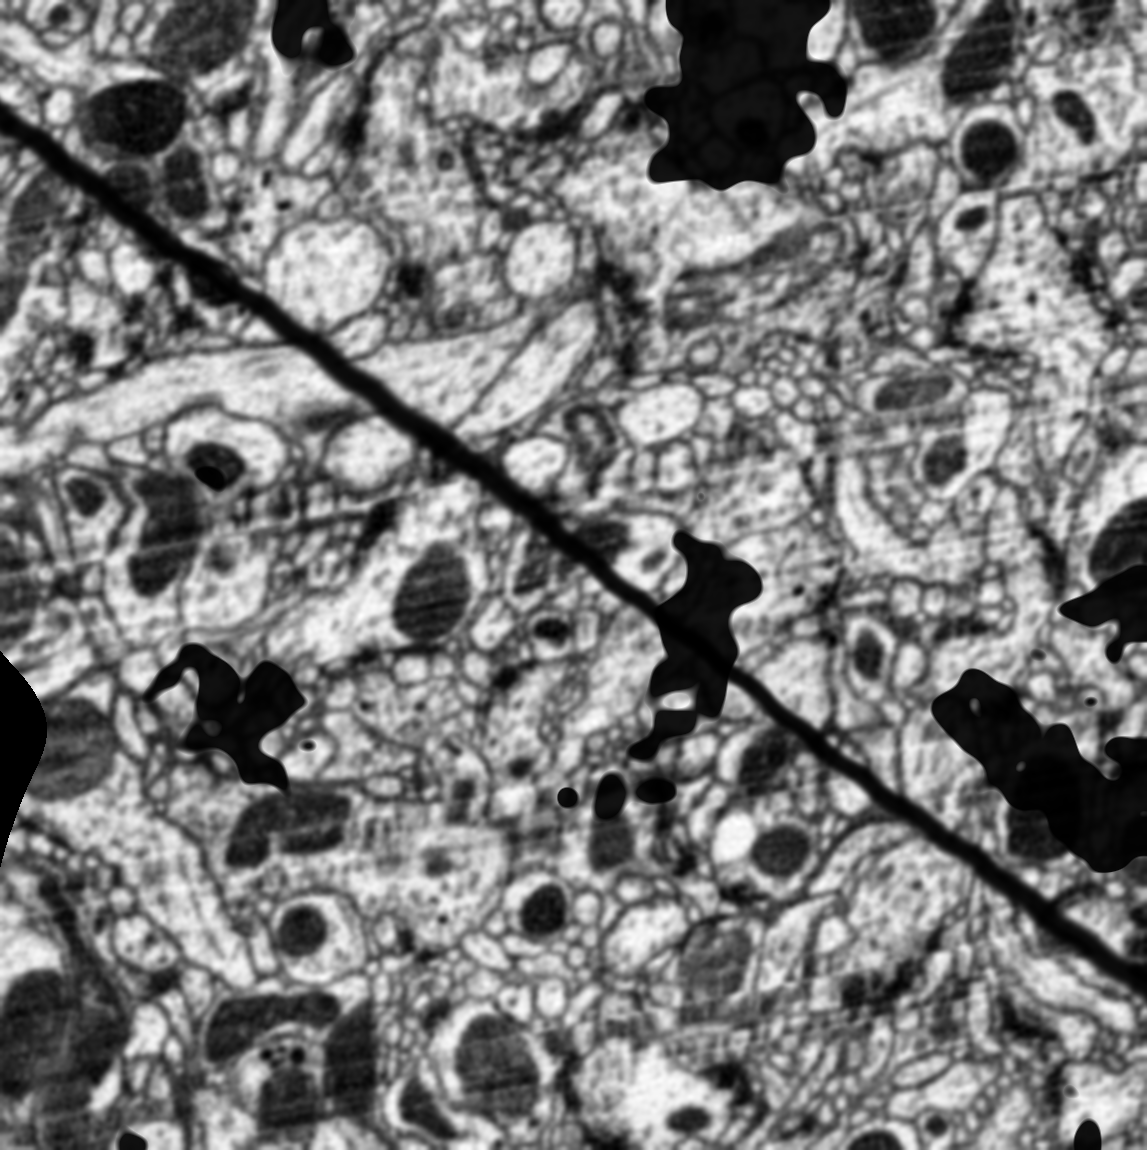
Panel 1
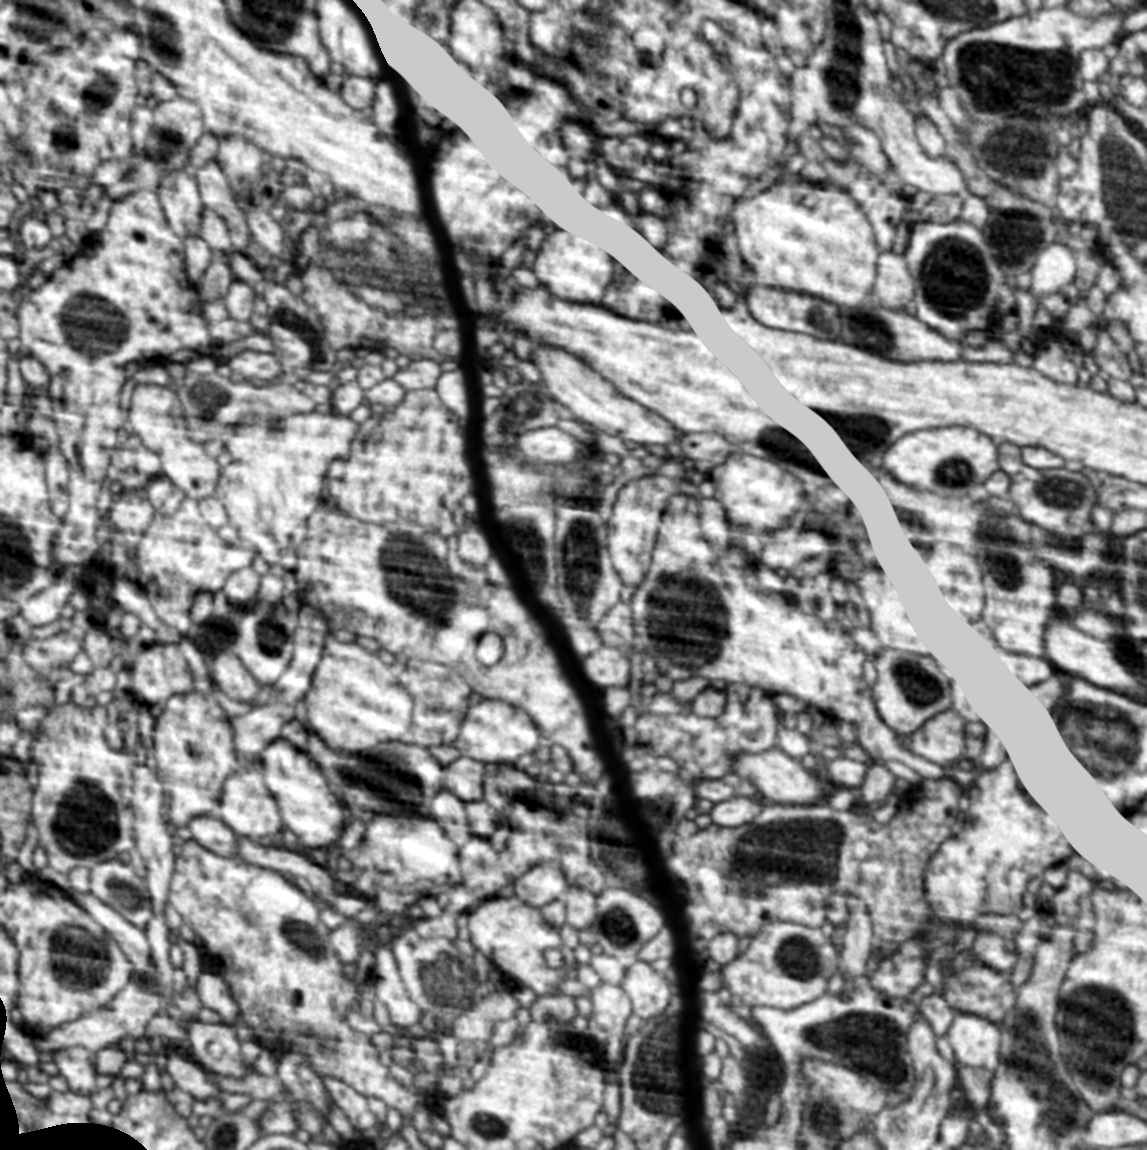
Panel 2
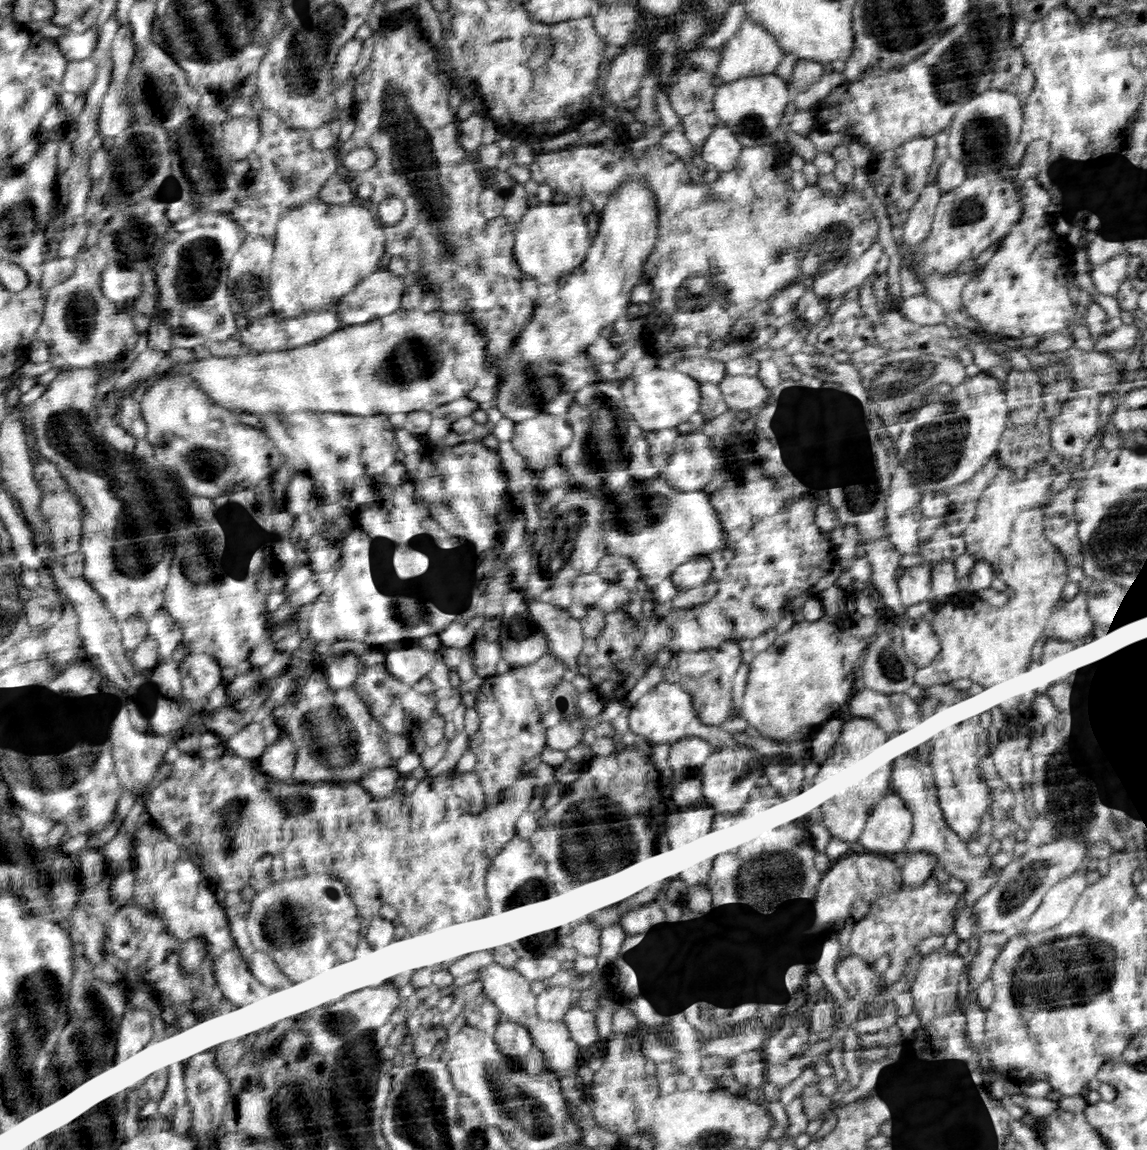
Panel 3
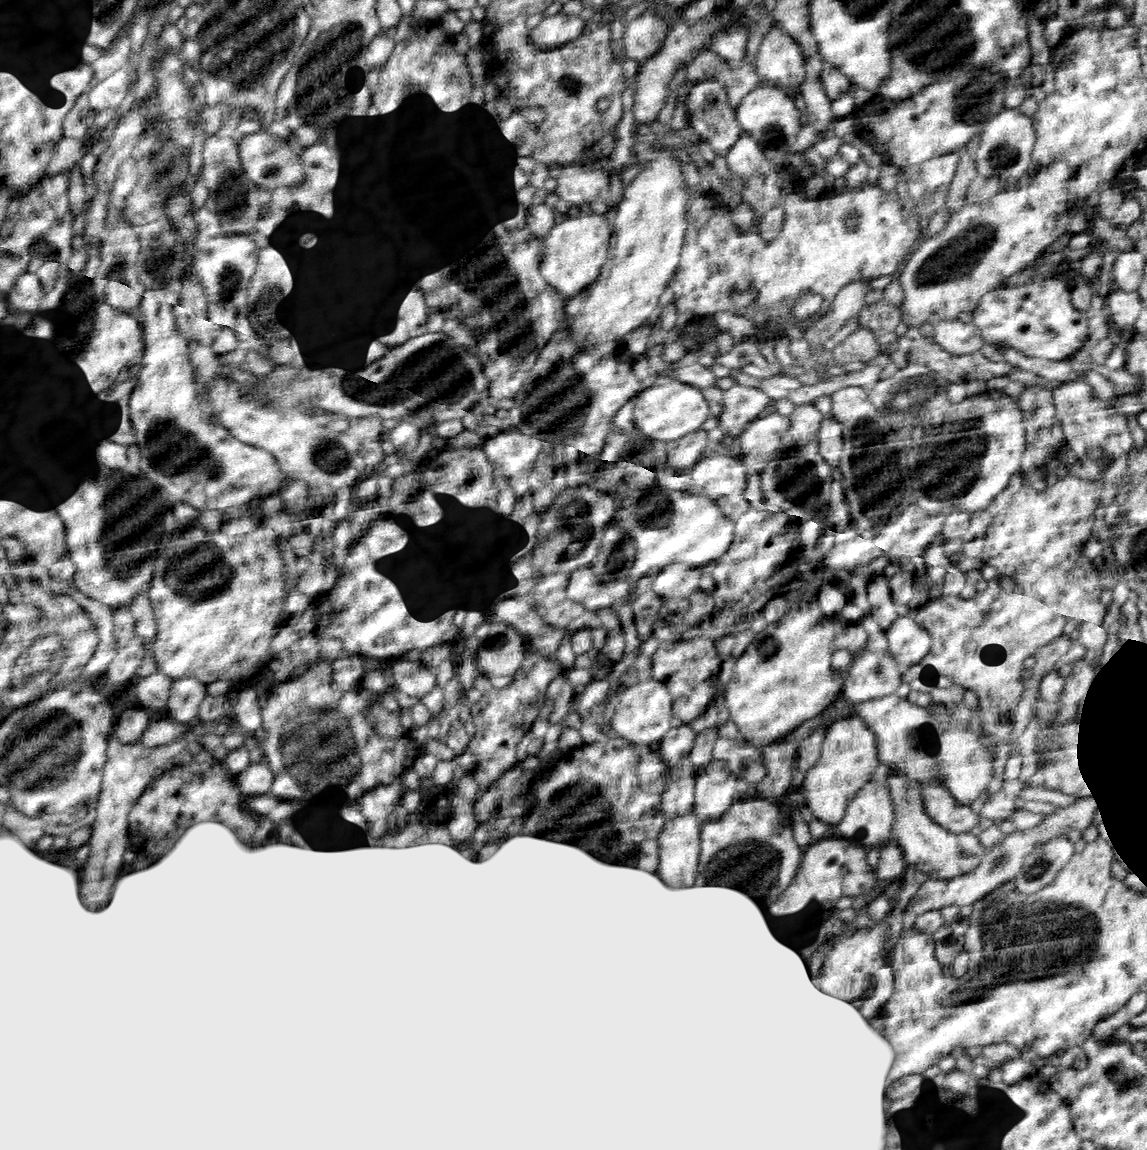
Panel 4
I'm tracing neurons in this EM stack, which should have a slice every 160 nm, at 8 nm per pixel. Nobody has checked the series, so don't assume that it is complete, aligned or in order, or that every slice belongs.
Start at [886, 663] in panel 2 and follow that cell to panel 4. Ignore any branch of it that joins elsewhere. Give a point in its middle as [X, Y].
[183, 702]

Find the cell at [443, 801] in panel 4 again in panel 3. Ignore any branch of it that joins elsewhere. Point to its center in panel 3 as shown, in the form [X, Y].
[426, 858]

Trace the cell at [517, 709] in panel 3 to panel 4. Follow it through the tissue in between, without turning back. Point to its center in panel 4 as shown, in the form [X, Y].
[504, 717]

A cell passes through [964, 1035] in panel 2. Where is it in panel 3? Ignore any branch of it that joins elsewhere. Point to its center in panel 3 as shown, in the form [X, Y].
[137, 1030]

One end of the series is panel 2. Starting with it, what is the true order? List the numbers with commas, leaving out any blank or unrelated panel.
2, 1, 3, 4

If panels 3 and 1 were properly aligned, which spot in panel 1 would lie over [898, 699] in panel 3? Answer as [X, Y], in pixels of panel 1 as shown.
[888, 720]

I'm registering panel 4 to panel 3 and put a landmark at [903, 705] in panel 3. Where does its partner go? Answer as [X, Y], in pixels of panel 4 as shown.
[888, 705]

